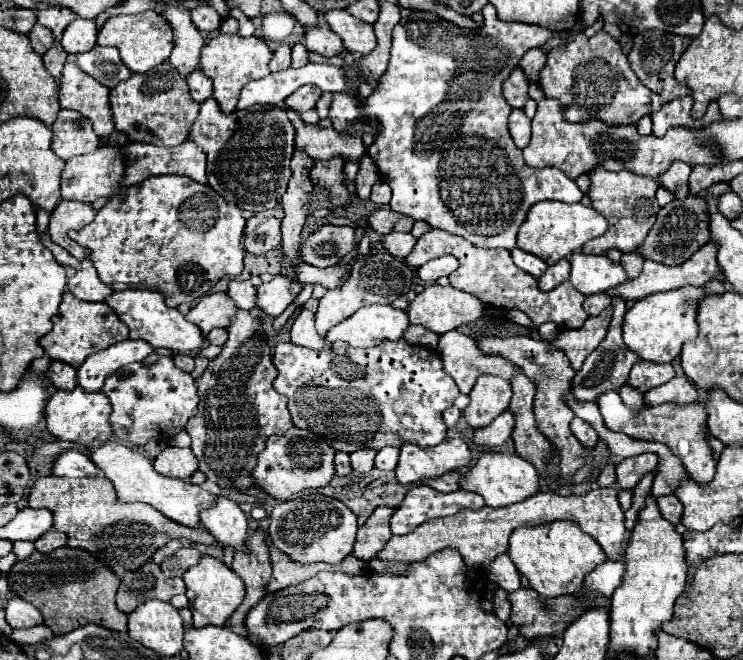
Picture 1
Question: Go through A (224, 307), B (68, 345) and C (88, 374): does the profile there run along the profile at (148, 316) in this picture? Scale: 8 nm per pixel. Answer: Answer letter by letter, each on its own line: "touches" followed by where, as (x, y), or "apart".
A: touches (195, 325)
B: touches (118, 318)
C: touches (145, 341)

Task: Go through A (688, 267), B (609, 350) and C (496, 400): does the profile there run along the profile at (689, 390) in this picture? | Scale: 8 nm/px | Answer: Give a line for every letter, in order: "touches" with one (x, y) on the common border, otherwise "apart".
A: apart
B: apart
C: apart

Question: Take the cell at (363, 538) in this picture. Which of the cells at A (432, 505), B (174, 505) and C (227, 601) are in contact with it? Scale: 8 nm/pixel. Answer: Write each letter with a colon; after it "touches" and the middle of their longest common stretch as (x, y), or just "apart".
A: touches (389, 522)
B: apart
C: apart

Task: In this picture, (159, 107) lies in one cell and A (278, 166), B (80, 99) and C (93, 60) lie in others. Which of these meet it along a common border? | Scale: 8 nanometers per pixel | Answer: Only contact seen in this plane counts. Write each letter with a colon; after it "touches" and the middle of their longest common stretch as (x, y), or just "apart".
A: touches (192, 125)
B: touches (111, 110)
C: touches (121, 81)

